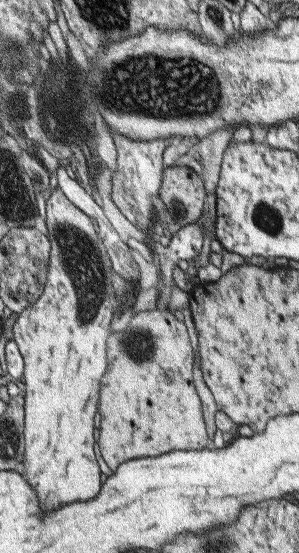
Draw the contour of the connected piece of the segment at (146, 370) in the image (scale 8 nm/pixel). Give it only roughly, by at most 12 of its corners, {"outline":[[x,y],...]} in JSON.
{"outline":[[168,310],[116,332],[101,455],[208,444],[186,326]]}

